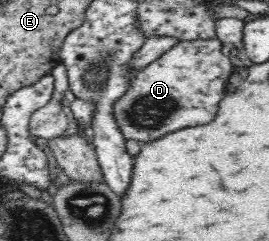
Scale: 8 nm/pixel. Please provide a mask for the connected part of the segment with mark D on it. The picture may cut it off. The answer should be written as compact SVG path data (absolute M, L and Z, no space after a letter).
M219 38L180 41L137 72L129 90L113 108L125 140L132 139L143 145L171 131L213 121L217 105L227 93L225 85L234 73L229 56L221 52L221 47Z

